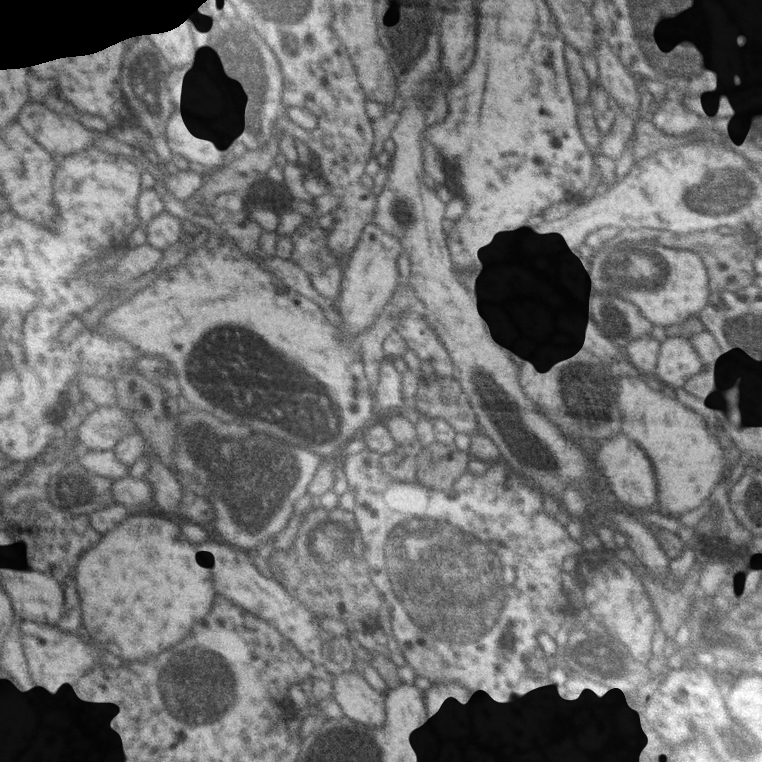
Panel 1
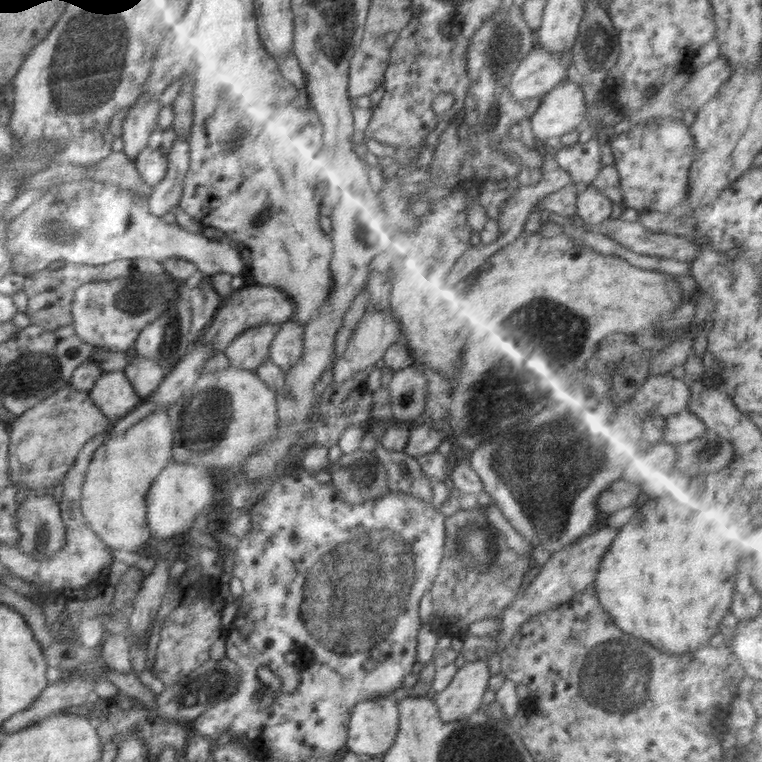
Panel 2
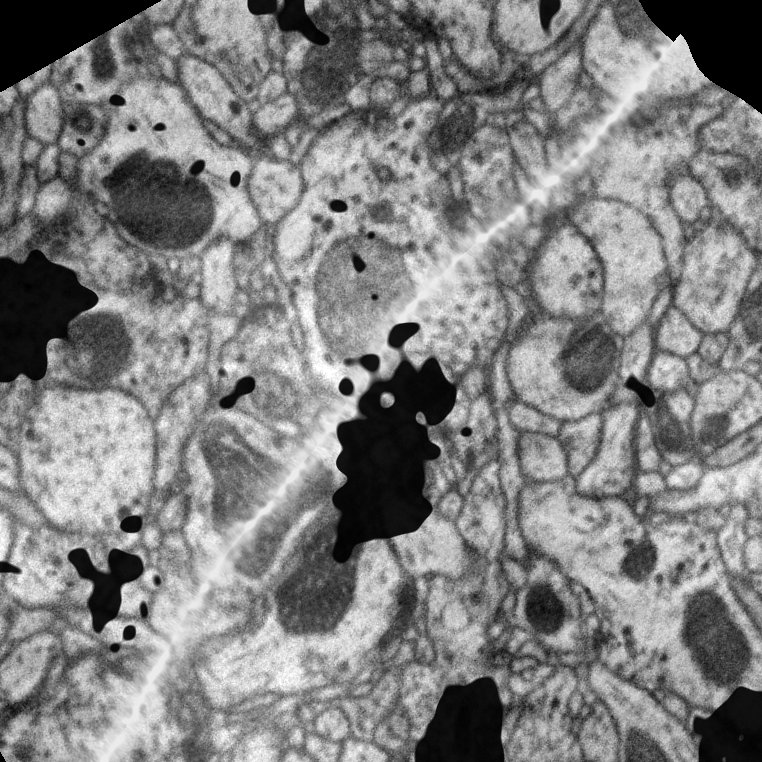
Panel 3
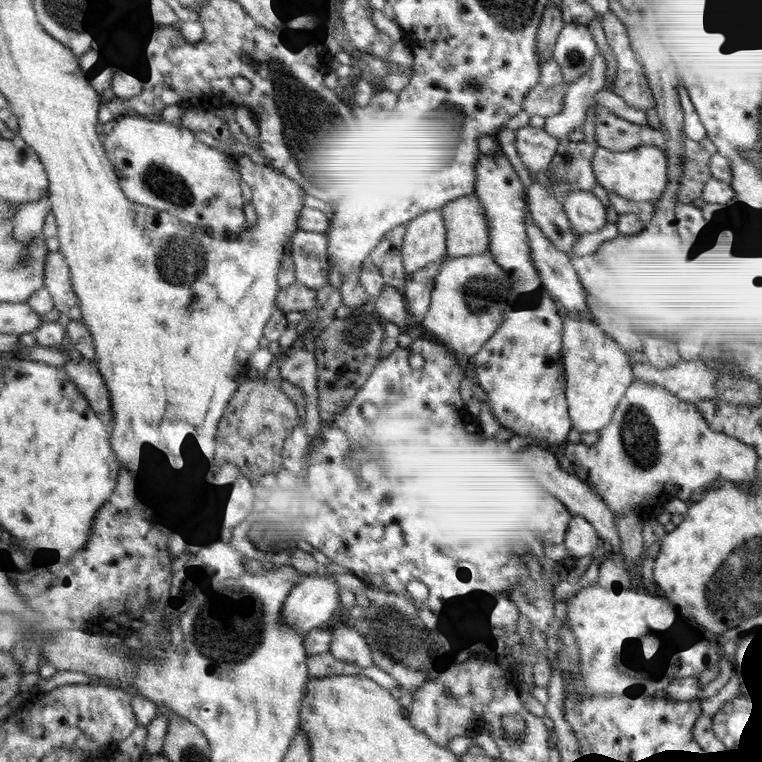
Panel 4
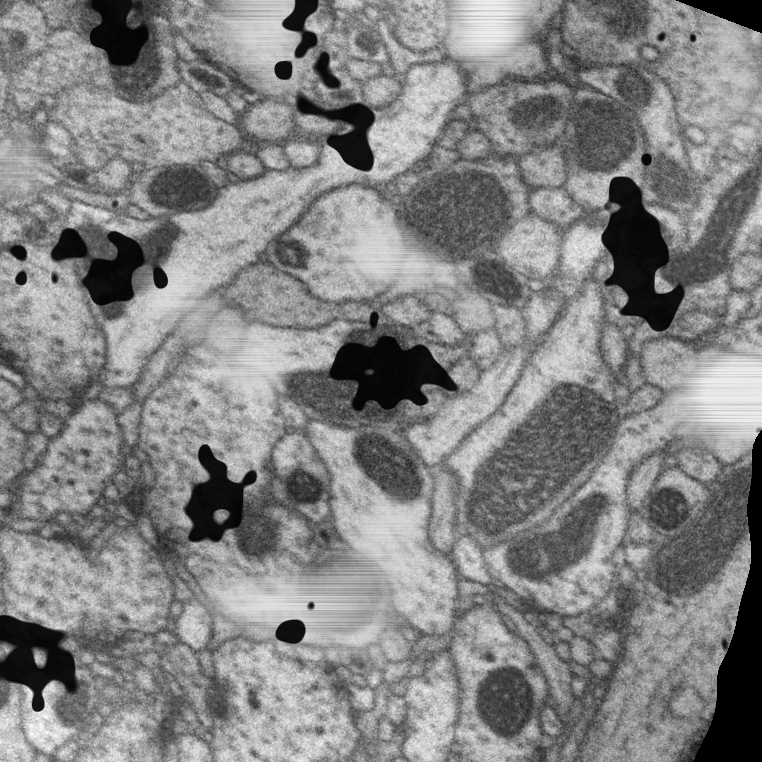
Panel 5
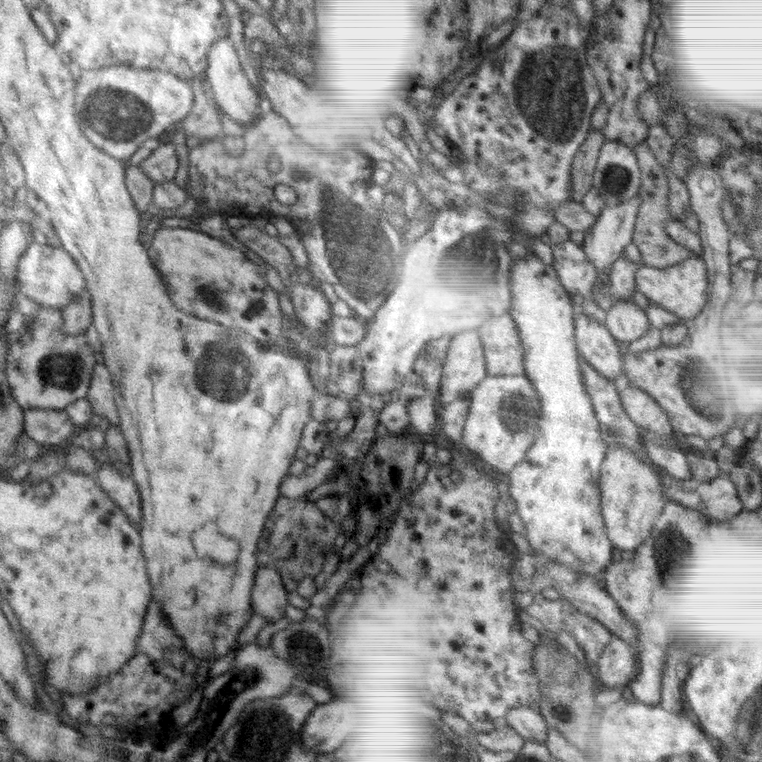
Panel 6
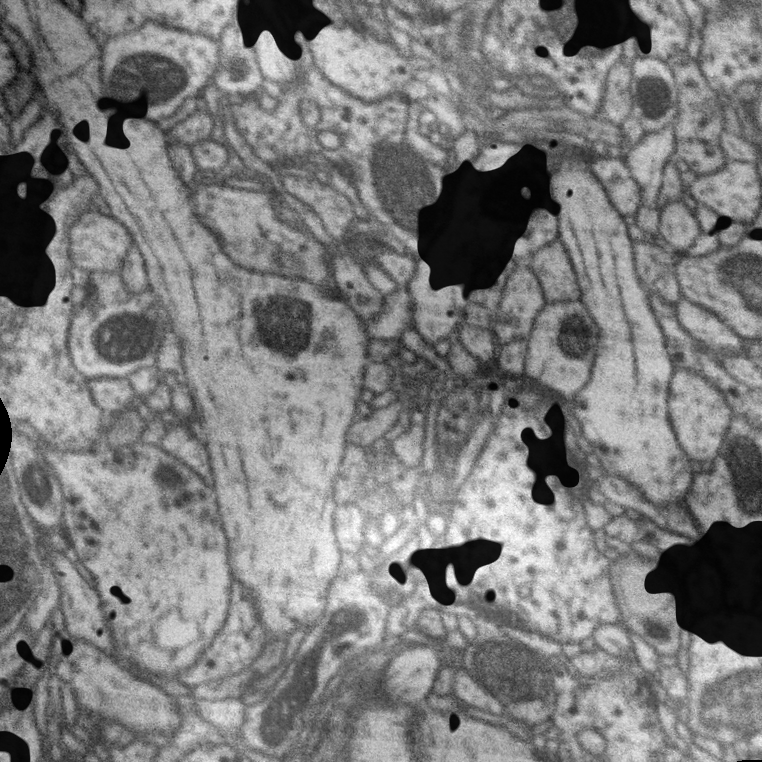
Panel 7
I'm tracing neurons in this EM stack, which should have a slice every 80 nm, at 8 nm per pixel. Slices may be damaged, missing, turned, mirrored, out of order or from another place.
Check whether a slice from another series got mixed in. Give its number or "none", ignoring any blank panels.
5

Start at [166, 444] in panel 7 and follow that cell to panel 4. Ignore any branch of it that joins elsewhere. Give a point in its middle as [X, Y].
[84, 374]

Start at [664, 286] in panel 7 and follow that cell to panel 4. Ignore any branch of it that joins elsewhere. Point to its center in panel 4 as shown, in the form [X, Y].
[546, 213]

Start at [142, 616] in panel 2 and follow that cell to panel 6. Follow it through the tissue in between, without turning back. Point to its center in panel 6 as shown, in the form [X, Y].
[614, 667]

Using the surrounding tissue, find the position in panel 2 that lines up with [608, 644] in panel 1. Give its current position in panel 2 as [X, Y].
[204, 669]

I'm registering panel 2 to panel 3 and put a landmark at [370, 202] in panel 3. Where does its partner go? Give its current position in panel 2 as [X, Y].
[302, 670]

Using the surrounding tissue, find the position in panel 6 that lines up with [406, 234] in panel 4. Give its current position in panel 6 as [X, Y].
[447, 349]

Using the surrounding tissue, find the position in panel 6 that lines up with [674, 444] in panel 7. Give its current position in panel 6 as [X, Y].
[600, 530]

